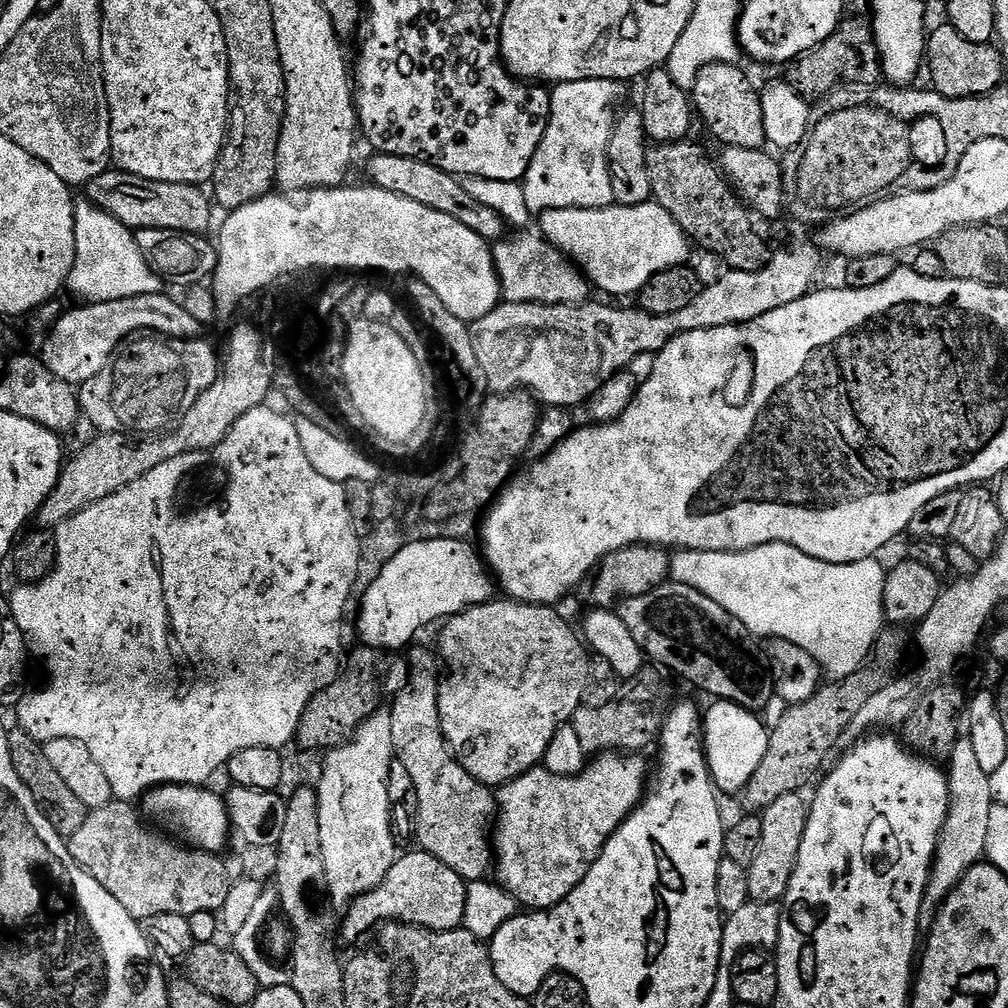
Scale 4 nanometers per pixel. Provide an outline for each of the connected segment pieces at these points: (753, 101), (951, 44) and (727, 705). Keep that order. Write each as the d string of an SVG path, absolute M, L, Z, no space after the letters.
M714 62L708 66L702 66L698 70L696 85L690 90L690 99L694 105L697 117L704 119L706 127L712 131L720 144L730 147L745 147L763 149L768 144L766 138L766 122L762 118L761 93L756 92L752 80L740 69L739 63L723 64Z
M941 22L926 36L926 72L932 75L931 87L946 98L970 98L993 92L1005 83L1001 49L992 44L970 42L947 22Z
M716 700L709 706L703 717L704 754L708 758L708 769L712 782L725 797L743 793L754 778L754 770L762 763L768 745L769 725L759 720L757 713L730 700Z

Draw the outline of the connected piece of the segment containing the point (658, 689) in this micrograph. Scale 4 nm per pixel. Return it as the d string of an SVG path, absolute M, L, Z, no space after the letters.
M648 662L617 700L608 700L605 704L581 704L570 723L582 741L584 753L599 754L609 750L623 750L634 754L644 750L640 748L646 747L651 740L653 743L659 737L664 720L677 699L675 682L677 683L674 674L665 664Z

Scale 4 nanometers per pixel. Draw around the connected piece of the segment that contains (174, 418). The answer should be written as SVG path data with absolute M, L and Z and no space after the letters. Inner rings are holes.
M136 334L124 341L119 348L113 352L112 356L106 362L106 366L102 366L102 370L98 370L98 374L94 374L94 378L90 378L86 383L79 385L78 395L80 397L80 410L85 421L96 427L97 433L101 432L131 432L133 434L156 434L161 430L167 429L169 426L175 425L184 419L186 413L190 410L190 406L194 406L194 402L198 402L200 395L209 388L214 382L216 375L220 373L220 360L218 352L211 348L204 341L204 338L174 338L173 336L162 336L159 334Z

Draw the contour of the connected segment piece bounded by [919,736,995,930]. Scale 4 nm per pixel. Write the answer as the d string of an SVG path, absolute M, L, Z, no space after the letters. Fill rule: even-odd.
M967 736L957 739L948 759L950 759L948 816L939 834L935 862L932 864L931 877L923 894L922 910L919 914L919 926L922 930L932 928L941 902L952 892L953 886L965 873L983 859L988 838L990 810L995 803L990 790L990 774L979 765L973 742Z

